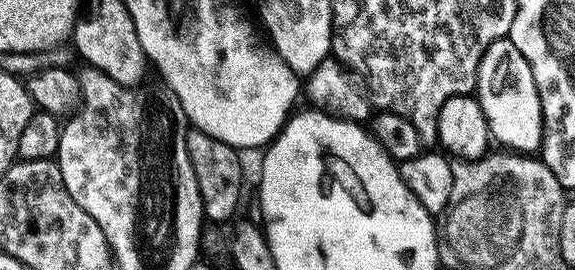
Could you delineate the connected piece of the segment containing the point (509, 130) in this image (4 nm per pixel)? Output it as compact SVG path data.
M511 38L495 39L486 49L476 78L475 94L491 128L508 139L536 139L542 135L540 98L534 85L534 73L512 44Z

